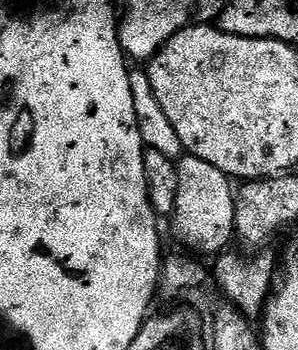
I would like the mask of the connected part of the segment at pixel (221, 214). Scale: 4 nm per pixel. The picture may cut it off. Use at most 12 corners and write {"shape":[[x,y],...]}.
{"shape":[[179,158],[173,237],[199,256],[236,234],[231,178]]}

